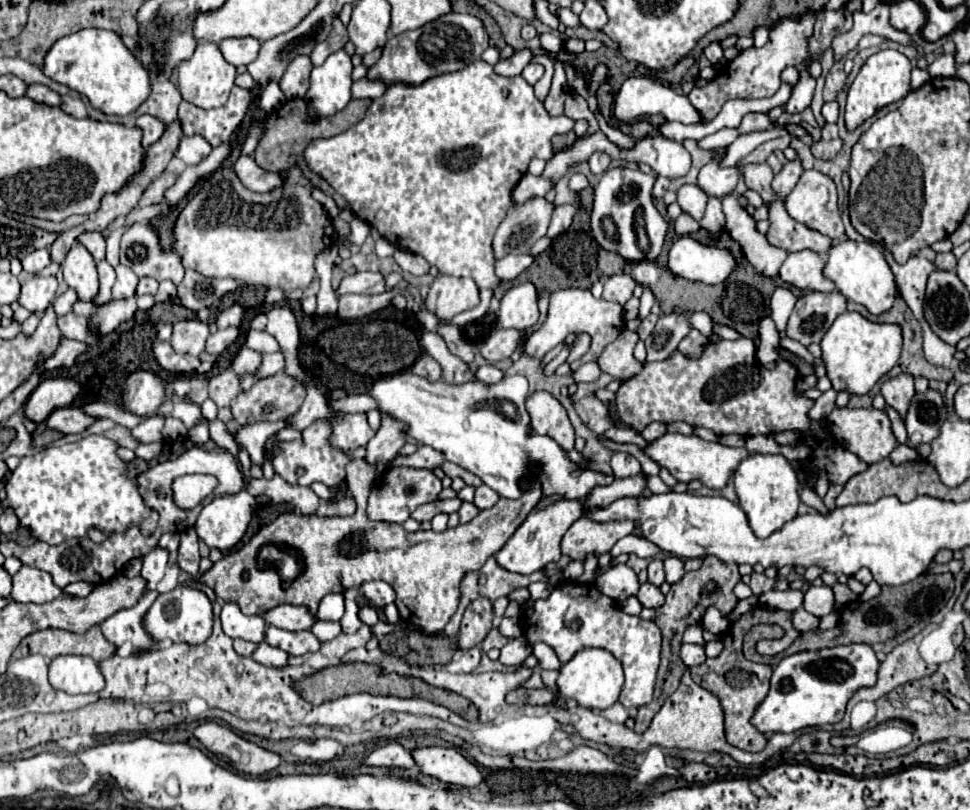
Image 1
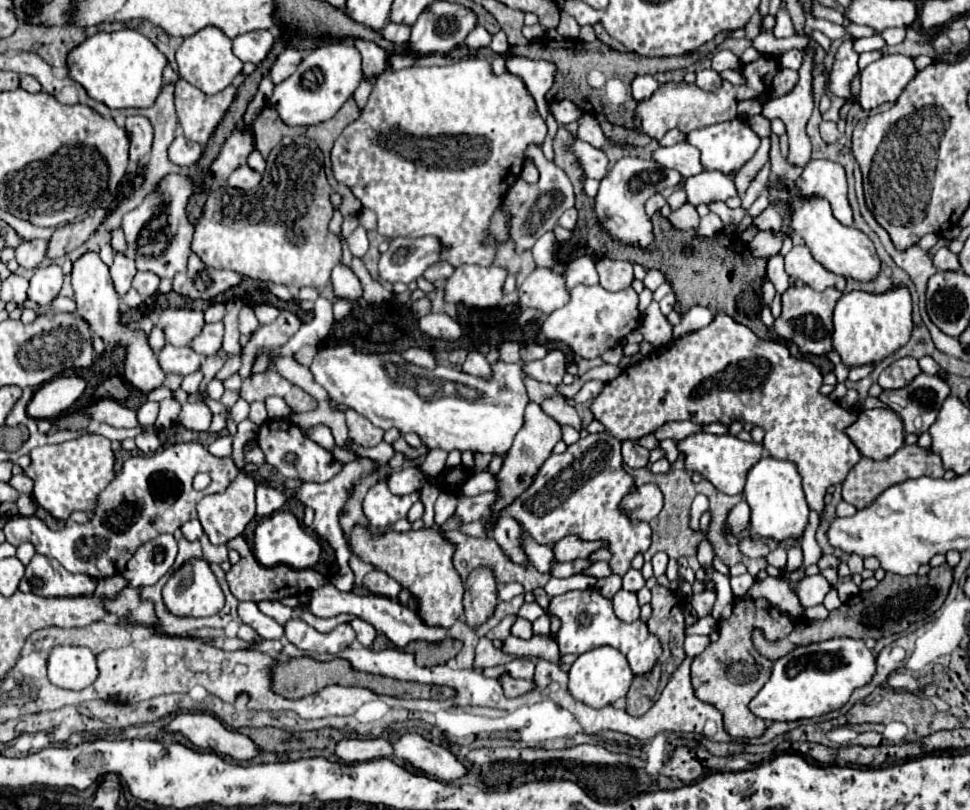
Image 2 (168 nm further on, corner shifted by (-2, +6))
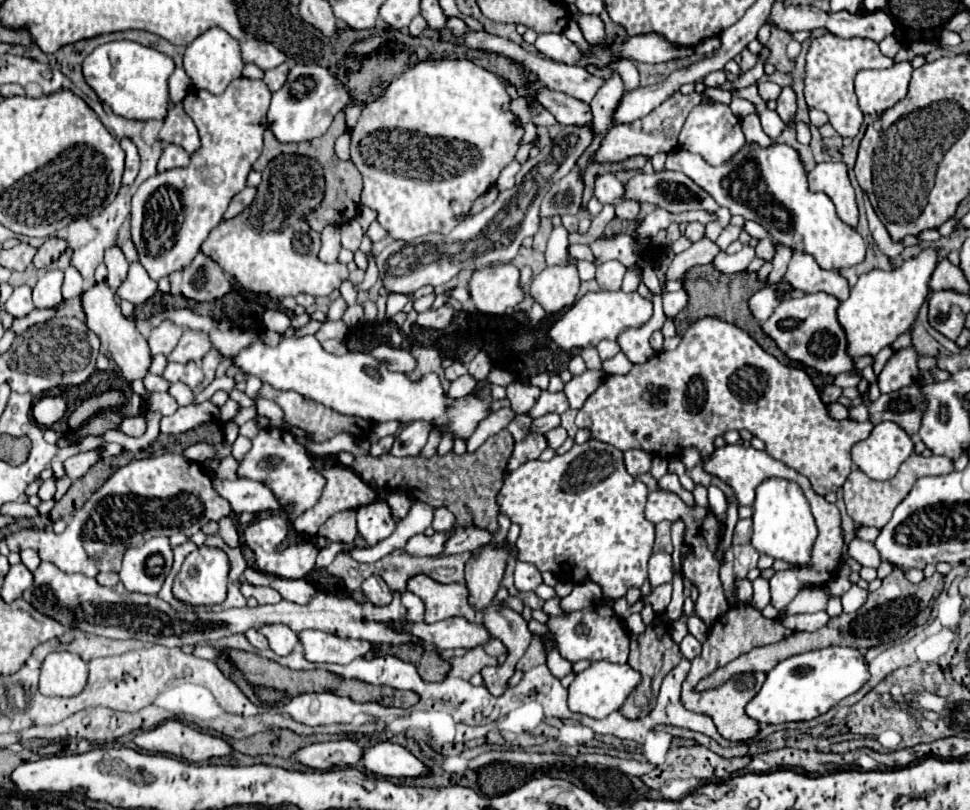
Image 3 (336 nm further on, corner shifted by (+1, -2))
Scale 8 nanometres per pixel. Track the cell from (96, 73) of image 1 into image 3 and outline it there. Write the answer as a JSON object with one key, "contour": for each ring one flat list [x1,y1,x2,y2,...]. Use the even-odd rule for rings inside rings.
{"contour":[[120,40,120,42,110,42,110,44,98,46,84,60,82,70,84,70,84,78,90,84,90,88,98,94,98,98,106,106,112,108,114,114,118,114,122,118,128,118,128,120,140,120,140,122,164,120,166,118,168,102,170,102,170,96,168,96,168,76,174,72,174,60,168,54,158,52,154,48,148,48,148,46,142,46,142,44,132,42,132,40]]}

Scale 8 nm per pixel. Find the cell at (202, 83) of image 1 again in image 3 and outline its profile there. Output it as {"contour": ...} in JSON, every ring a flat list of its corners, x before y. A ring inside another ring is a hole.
{"contour":[[210,28,202,36,198,36,192,44,188,44,184,54,184,68,196,88,208,90,212,94,222,94,232,80,242,76,244,62,240,54,240,42,222,28]]}

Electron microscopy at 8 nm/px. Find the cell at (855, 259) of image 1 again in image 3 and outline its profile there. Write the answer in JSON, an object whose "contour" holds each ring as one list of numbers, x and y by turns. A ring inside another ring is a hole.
{"contour":[[748,142,742,150,738,150,734,162,722,166,710,166,702,156,686,150,672,150,666,160,666,170,684,172,720,206,726,206,732,214,740,214,744,220,762,224,776,242,792,250,798,250,800,246,826,270,838,272,840,268,848,268,864,260,866,246,862,236,838,218,834,204,826,194,810,192,798,150,788,144,762,148]]}

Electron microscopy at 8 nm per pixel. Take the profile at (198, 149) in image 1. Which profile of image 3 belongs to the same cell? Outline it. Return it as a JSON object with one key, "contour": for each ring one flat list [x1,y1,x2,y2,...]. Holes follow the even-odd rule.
{"contour":[[168,144,168,146,164,146,164,152,158,160,158,172,180,168,180,166,186,166,188,162,190,162,190,156,188,156,186,150,182,150,180,146]]}

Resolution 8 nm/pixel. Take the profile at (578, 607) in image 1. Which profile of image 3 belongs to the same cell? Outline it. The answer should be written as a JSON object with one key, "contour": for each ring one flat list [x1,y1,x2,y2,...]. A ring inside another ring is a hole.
{"contour":[[594,602,576,612,550,616,548,628,556,636,558,652,570,662,608,660,608,662,616,662,616,664,626,664,626,660,628,660,630,634,624,630,622,620,604,602]]}

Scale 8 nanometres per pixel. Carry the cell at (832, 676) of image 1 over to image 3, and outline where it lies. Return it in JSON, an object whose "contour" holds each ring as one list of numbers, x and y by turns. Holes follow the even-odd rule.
{"contour":[[828,646,804,654,790,656,776,664,768,674,762,690,748,702,746,714,760,724,784,724,798,720,812,720,842,698,858,692,868,680,868,664,864,656,854,648]]}

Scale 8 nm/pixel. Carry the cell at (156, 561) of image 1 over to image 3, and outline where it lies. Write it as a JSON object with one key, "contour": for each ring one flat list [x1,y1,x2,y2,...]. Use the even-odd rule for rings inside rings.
{"contour":[[166,536,150,538,138,548,126,550,120,580,130,592,158,594,172,568,172,548]]}

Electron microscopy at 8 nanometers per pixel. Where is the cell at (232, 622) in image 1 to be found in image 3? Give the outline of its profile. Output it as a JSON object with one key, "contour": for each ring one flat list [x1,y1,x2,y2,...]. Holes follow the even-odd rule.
{"contour":[[272,624,272,626,262,626,260,632,268,638,270,648,278,654,278,656,288,656,300,642,298,642,298,634,292,632,288,626,284,624]]}

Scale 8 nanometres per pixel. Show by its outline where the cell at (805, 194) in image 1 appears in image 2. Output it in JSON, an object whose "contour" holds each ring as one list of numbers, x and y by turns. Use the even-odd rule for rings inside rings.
{"contour":[[809,160,795,186,803,198,817,196,825,198,833,210,833,216,843,224,851,226,851,208,847,202,847,180,841,164,831,160]]}

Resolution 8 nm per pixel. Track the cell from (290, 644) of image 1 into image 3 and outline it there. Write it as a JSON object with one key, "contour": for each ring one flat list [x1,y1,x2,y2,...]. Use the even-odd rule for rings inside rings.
{"contour":[[304,630,298,636,302,642,304,654,310,662,348,664,350,660,364,656,372,648,372,642,338,638,334,634,326,634,320,630]]}

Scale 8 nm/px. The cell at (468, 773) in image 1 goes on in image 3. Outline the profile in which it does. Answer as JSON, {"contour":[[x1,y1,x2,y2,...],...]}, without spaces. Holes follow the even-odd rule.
{"contour":[[378,742,364,750,360,764,380,778,422,776,428,772,428,768,412,752,392,742]]}

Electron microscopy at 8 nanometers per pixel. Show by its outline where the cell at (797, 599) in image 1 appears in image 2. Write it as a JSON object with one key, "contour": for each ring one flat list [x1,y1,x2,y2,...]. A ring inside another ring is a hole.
{"contour":[[817,574,817,576,805,576,797,584,797,596,799,596,801,604,809,608,809,606,815,606,815,604,823,602,829,586,831,584,821,574]]}

